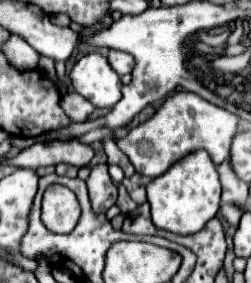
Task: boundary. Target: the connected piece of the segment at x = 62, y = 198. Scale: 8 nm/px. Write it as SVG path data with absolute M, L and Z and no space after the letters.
M50 186L42 200L42 222L56 234L66 234L76 226L80 206L76 196L64 186Z

